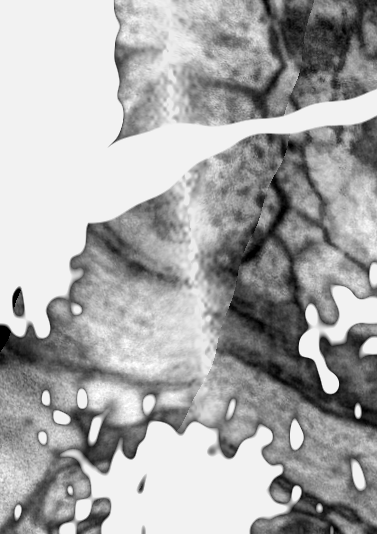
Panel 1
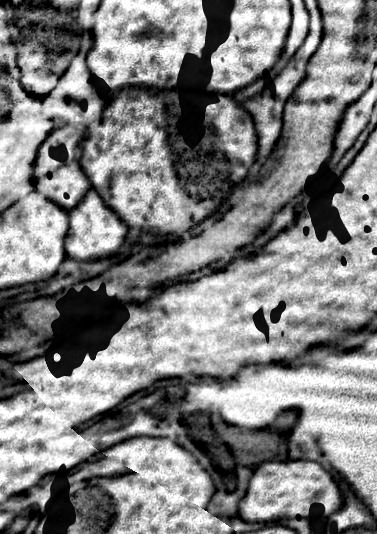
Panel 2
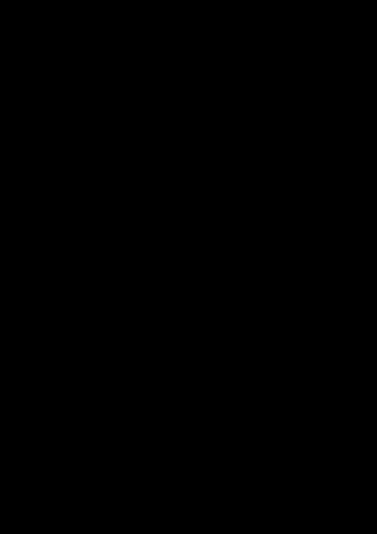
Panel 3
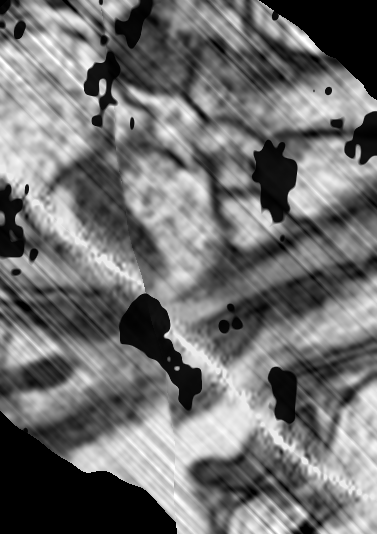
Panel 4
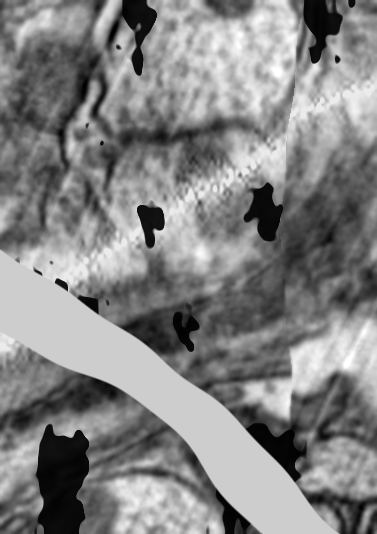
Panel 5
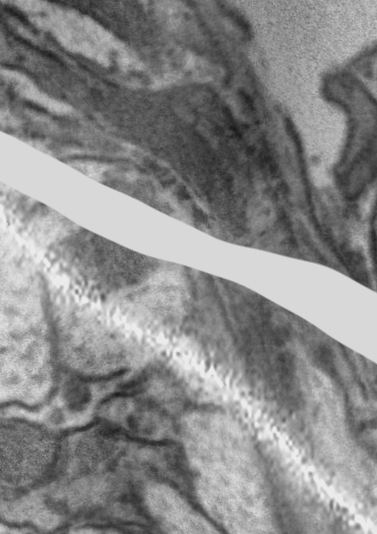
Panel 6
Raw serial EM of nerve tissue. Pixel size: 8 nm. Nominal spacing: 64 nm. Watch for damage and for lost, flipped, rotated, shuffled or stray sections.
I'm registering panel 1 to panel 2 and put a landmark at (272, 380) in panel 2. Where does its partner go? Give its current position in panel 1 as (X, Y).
(103, 387)

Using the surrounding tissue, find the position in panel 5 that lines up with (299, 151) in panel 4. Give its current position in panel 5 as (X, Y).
(28, 240)

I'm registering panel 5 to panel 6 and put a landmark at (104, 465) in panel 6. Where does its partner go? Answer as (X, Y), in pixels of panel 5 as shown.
(23, 170)

